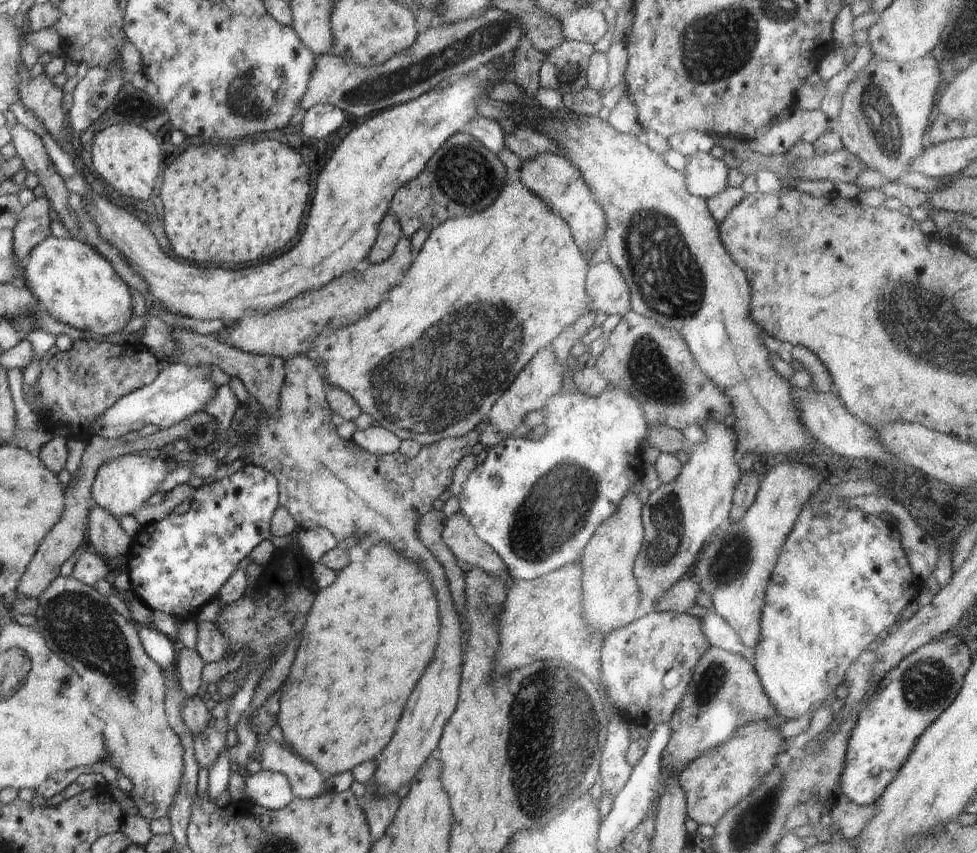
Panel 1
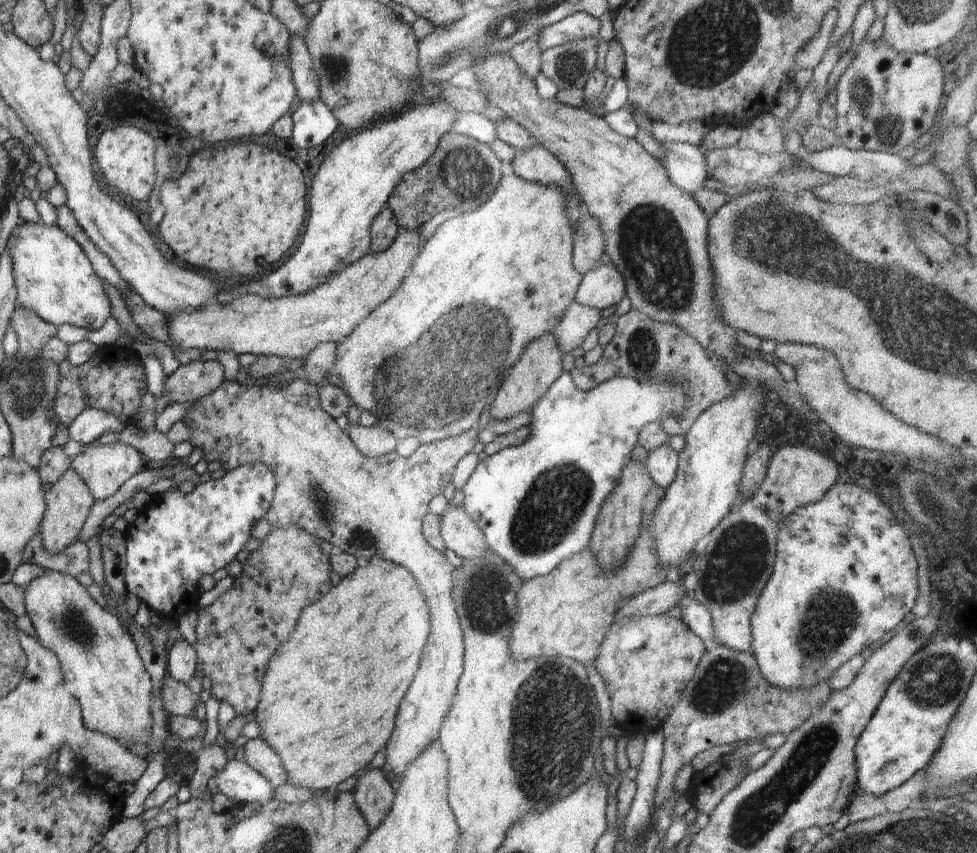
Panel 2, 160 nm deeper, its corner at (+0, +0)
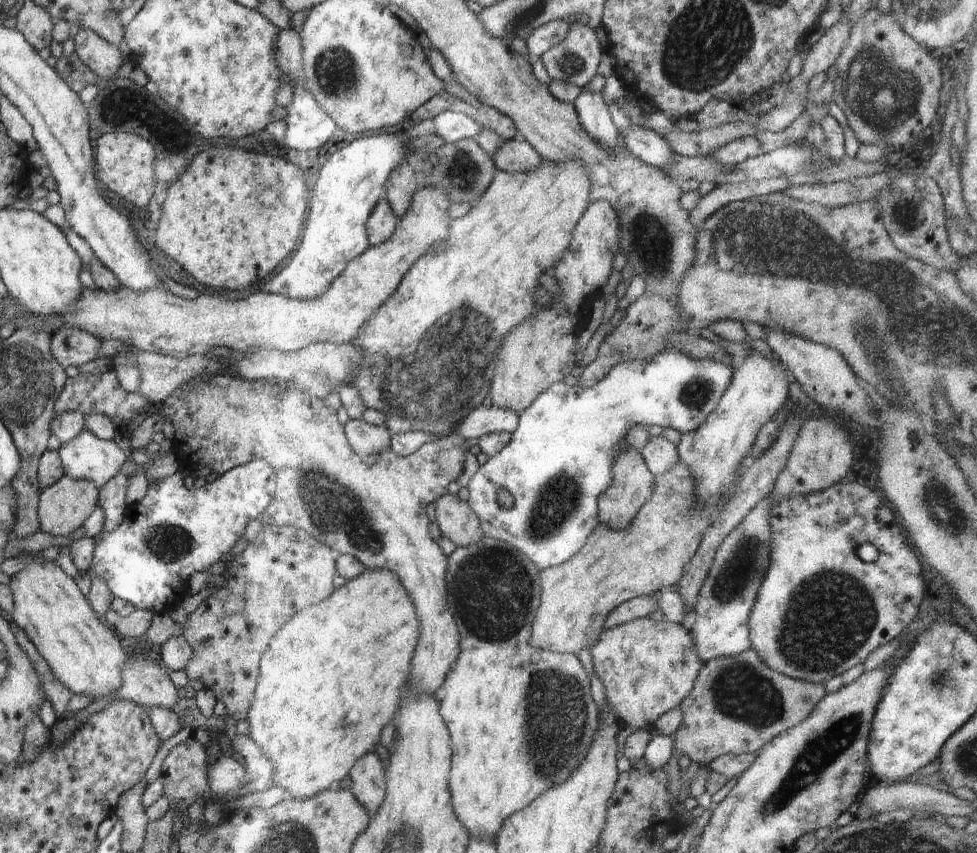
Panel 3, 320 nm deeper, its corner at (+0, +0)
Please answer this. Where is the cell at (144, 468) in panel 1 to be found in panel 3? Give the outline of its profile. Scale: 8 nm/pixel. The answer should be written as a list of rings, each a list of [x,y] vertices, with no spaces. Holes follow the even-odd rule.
[[[89,430],[62,443],[57,451],[66,475],[92,481],[99,489],[118,474],[122,463],[129,459],[129,452],[120,450],[113,440],[99,439]]]

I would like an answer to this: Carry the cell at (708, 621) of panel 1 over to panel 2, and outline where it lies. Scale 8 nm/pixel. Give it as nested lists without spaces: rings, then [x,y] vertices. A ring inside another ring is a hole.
[[[684,595],[678,605],[682,609],[682,620],[698,638],[706,642],[707,647],[718,642],[713,629],[712,615],[703,604],[700,604],[695,597]]]

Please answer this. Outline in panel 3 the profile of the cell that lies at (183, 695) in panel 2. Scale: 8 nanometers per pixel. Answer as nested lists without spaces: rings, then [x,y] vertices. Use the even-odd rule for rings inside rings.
[[[130,660],[122,670],[122,686],[115,690],[115,699],[124,699],[150,710],[152,707],[171,709],[178,702],[178,686],[169,677],[169,670],[164,664],[154,664],[152,660]]]

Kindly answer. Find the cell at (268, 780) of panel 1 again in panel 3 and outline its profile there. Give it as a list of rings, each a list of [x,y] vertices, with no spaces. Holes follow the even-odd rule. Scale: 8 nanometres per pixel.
[[[222,755],[207,768],[207,779],[214,794],[230,794],[241,787],[244,768],[232,756]]]

